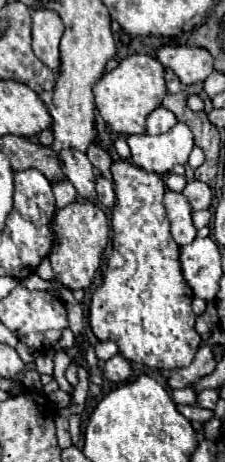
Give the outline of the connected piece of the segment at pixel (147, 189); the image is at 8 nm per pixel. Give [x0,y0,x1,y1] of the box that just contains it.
[91,160,201,370]

